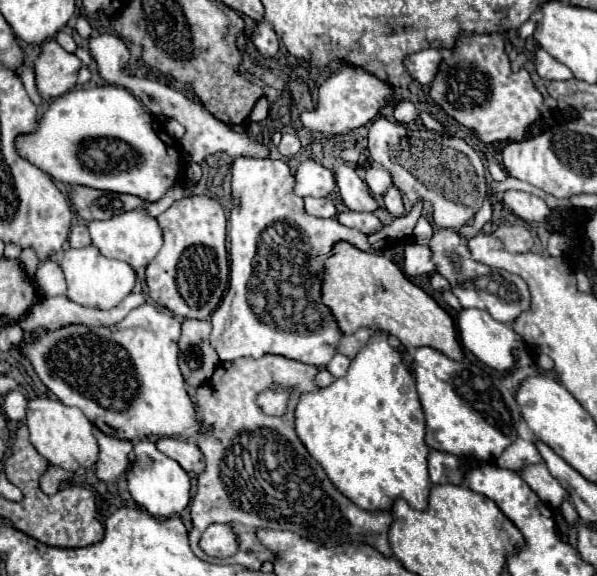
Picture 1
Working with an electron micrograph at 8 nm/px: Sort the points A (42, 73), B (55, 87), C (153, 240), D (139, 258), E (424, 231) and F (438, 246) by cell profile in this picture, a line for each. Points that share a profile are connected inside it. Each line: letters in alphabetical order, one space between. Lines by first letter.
A B
C D
E
F

